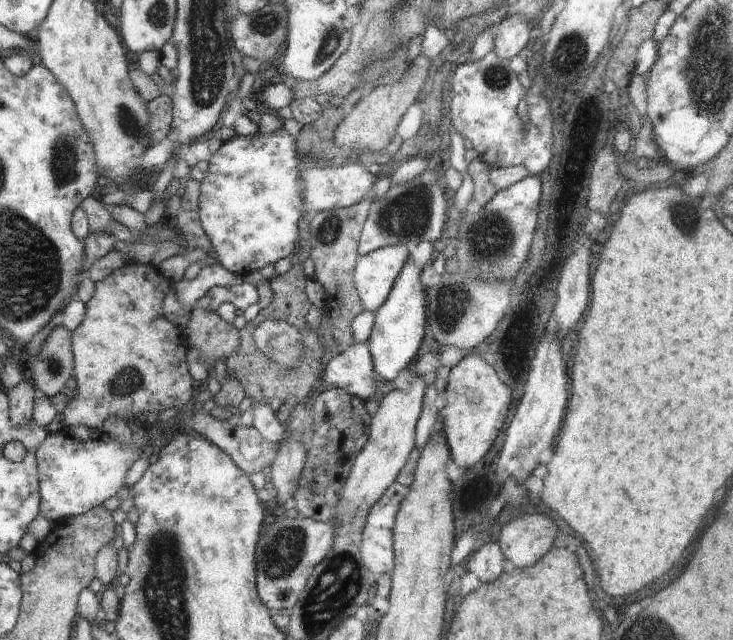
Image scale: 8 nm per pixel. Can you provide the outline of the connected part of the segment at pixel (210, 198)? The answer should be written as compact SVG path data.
M277 129L269 135L263 135L260 132L255 135L245 137L232 137L229 141L222 143L220 148L212 155L209 163L208 174L201 182L201 193L199 196L199 212L200 222L208 240L213 246L213 250L218 255L218 262L224 265L229 271L240 273L251 273L254 270L260 270L268 264L275 264L280 258L292 256L296 250L295 240L298 237L299 219L300 216L308 214L313 215L315 212L325 211L335 208L348 208L360 202L363 199L365 192L372 188L378 177L370 173L367 167L360 163L346 163L339 167L334 167L324 160L314 160L309 157L303 157L302 160L297 156L295 137L291 136L287 131Z

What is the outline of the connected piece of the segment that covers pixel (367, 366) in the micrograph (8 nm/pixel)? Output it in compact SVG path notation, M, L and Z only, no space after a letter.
M353 343L346 350L334 354L316 391L332 386L341 388L364 402L374 400L377 384L372 374L374 367L367 344Z

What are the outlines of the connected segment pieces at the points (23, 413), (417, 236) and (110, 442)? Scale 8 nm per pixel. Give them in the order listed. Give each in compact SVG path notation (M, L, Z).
M22 379L18 386L6 391L6 394L9 400L9 419L12 424L21 427L32 422L34 400L38 396L38 391Z
M406 182L391 186L384 196L371 201L368 218L364 223L357 253L364 256L379 248L403 244L410 252L419 242L438 240L444 232L446 215L451 208L450 194L442 182Z
M85 426L63 427L60 432L48 435L35 454L41 496L39 516L56 523L59 518L74 518L100 507L125 485L125 476L140 458L140 451Z

